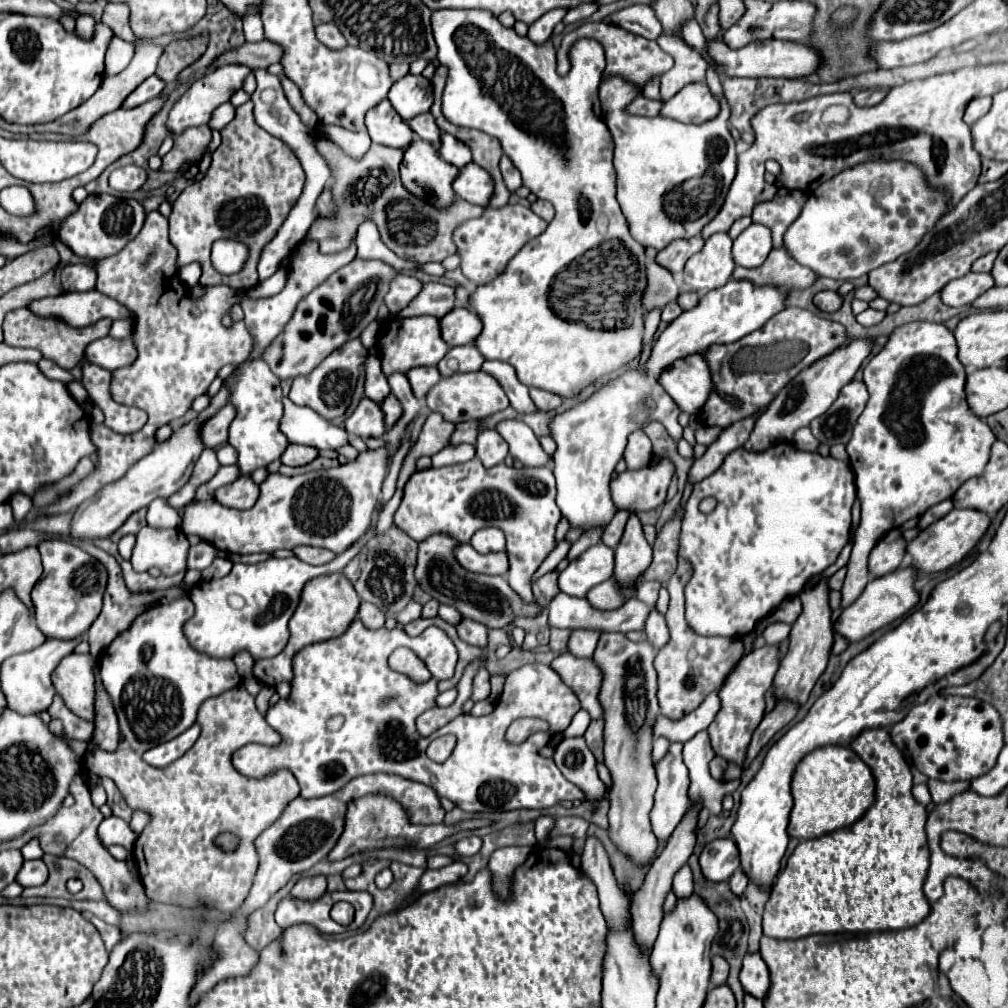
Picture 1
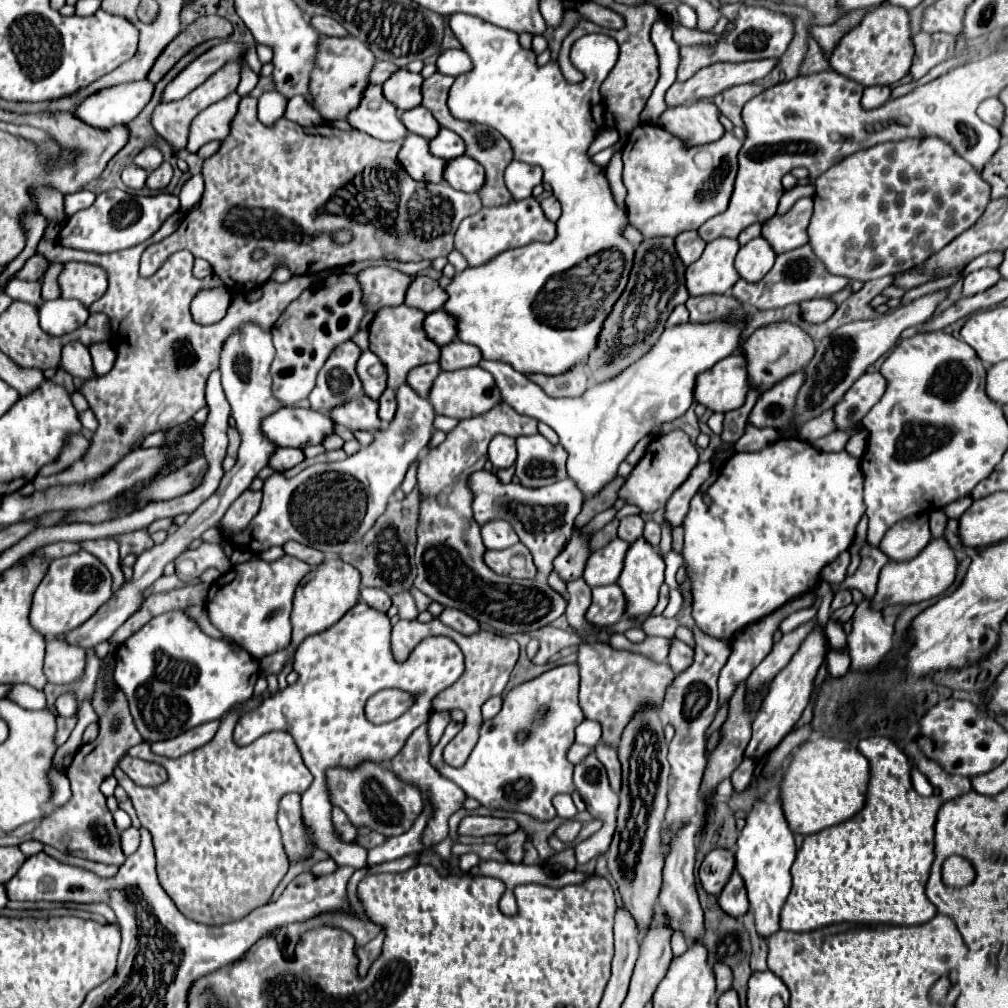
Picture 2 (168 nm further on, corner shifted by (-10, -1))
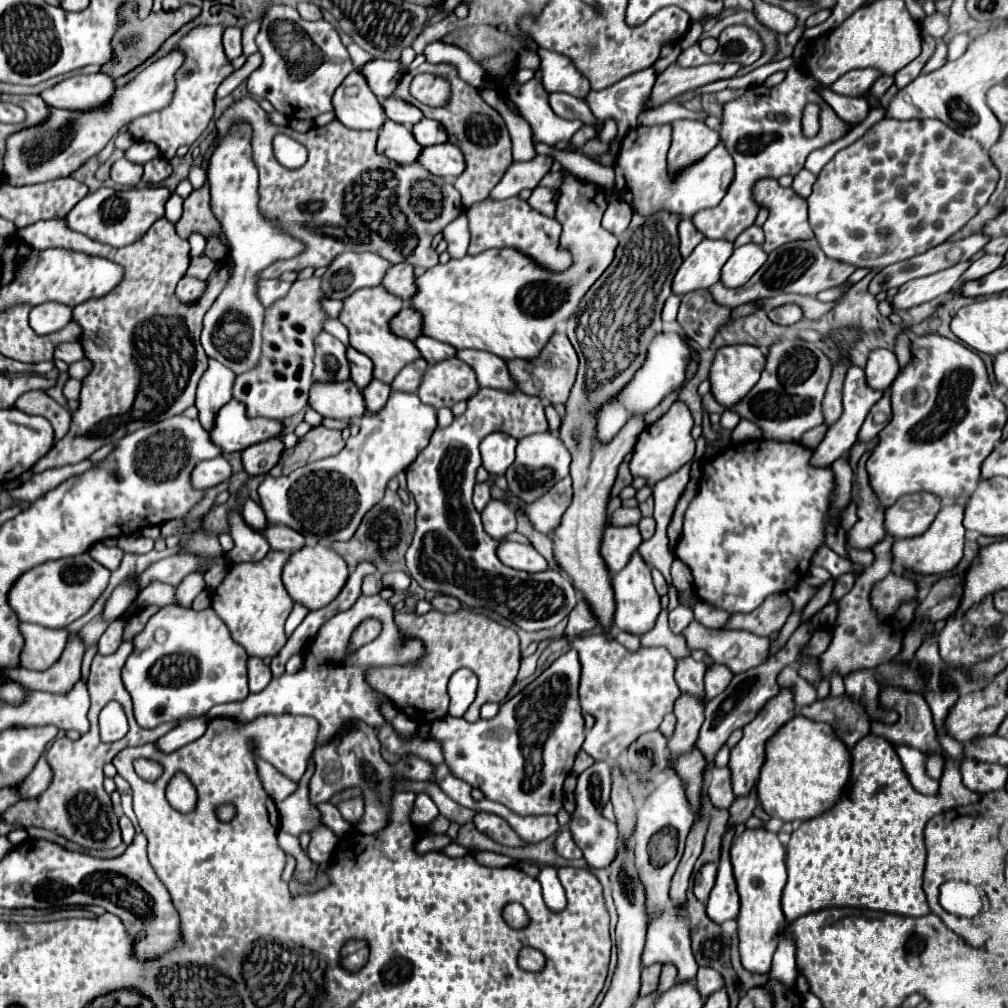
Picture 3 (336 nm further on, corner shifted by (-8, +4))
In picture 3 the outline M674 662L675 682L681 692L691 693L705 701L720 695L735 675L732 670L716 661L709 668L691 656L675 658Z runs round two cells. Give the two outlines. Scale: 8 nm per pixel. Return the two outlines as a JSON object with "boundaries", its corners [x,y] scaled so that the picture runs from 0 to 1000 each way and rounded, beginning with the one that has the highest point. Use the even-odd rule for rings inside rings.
{"boundaries":[[[[686,651],[670,653],[670,677],[676,687],[686,688],[692,692],[699,692],[698,670],[700,659],[688,655]]],[[[707,656],[698,670],[698,694],[706,694],[708,691],[714,689],[714,688],[722,682],[724,675],[728,670],[729,668],[727,668],[726,665],[720,663],[720,661],[716,661],[714,658],[710,658],[710,656]]]]}

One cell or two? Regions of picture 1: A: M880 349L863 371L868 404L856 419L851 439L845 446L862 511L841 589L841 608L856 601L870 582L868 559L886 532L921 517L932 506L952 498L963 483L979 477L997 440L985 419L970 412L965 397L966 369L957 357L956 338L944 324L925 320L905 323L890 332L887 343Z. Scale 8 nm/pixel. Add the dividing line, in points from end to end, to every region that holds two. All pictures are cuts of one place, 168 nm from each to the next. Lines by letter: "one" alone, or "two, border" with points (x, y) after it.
A: one

